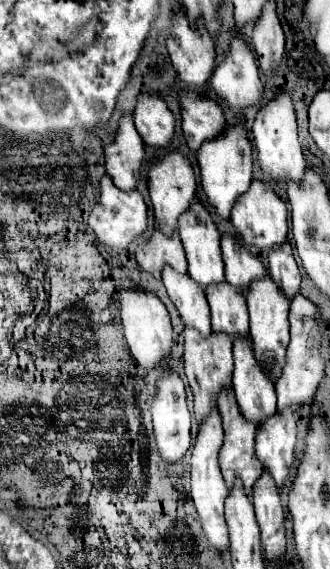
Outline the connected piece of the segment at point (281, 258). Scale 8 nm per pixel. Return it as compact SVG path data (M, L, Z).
M284 241L282 245L276 245L276 249L270 249L268 261L270 261L268 271L270 271L272 279L282 287L282 291L288 295L288 299L292 299L300 287L300 271L298 271L296 259L292 255L290 243Z

